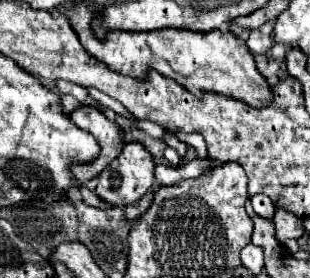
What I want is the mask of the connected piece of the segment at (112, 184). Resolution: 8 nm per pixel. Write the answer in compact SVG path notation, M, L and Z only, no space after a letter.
M126 143L122 155L118 155L96 179L96 195L102 201L116 207L130 205L154 185L152 155L140 143Z

